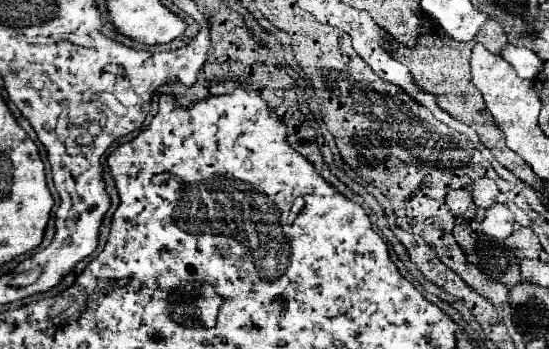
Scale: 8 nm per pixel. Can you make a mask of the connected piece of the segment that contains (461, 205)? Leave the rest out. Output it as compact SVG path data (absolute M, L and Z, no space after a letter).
M458 189L458 191L450 191L446 195L446 205L452 211L454 217L462 217L462 219L474 219L476 215L476 207L474 201L470 199L470 193L466 189Z

